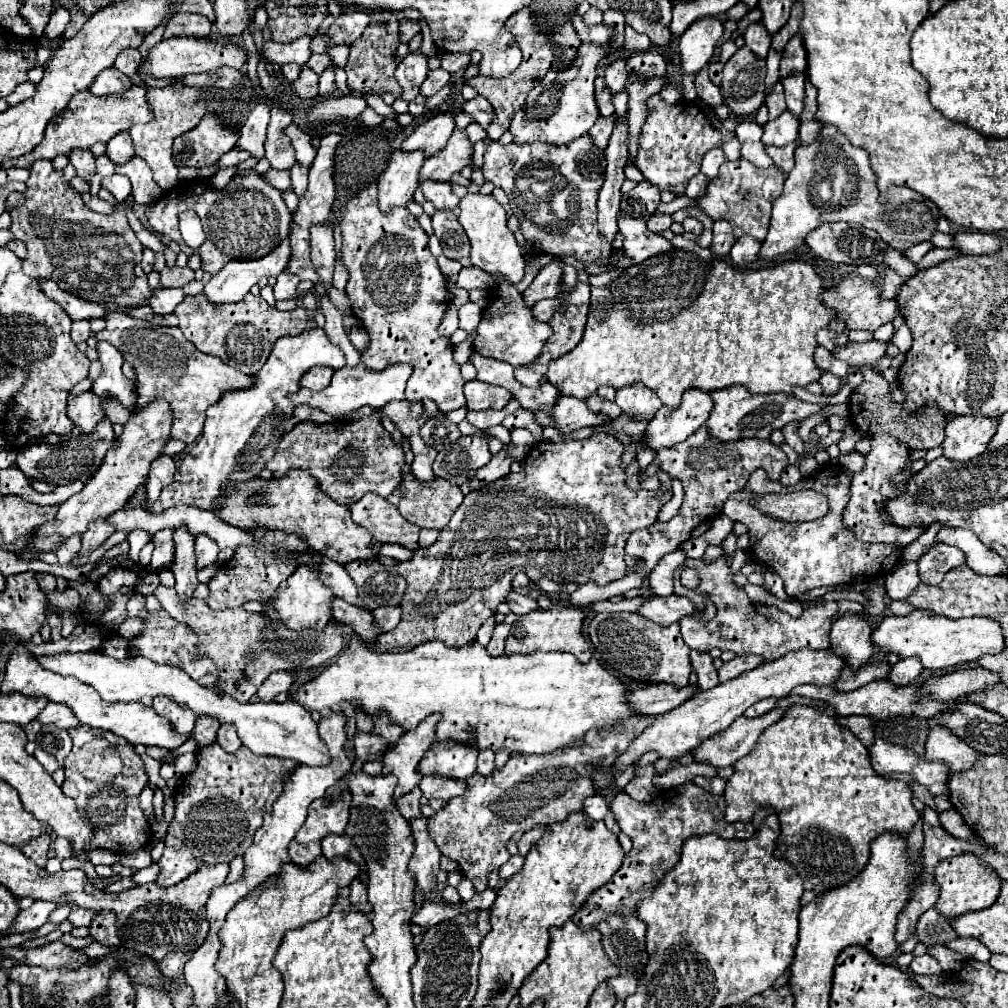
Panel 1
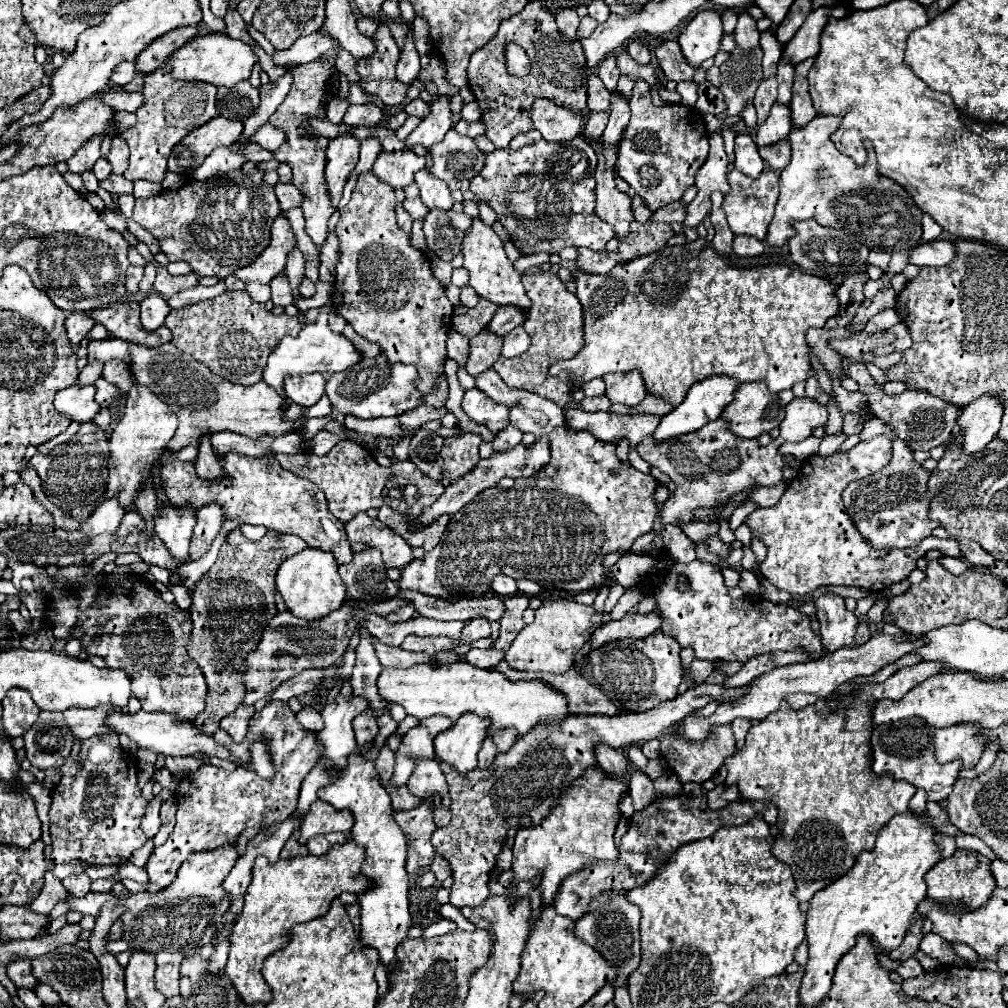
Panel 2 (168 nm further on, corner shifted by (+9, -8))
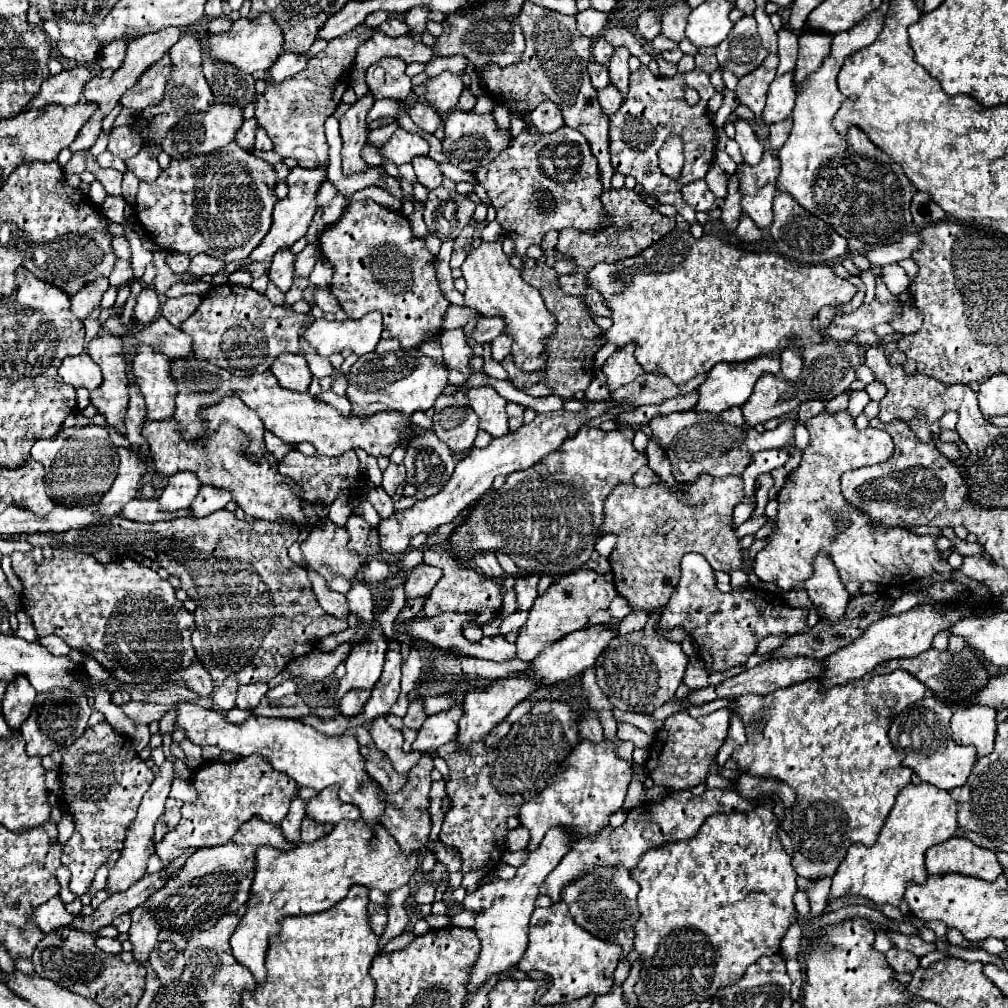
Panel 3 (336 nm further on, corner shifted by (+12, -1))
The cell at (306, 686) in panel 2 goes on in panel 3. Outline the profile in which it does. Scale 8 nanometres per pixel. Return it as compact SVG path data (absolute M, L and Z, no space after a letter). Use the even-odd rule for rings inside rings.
M350 643L338 645L338 649L330 653L322 653L318 649L294 659L286 669L296 677L296 679L306 679L306 681L320 681L326 679L328 675L334 673L334 669L348 657L350 653Z

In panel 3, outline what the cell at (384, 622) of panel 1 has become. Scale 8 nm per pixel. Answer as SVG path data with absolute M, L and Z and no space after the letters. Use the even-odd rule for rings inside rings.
M418 565L412 569L410 577L406 579L406 595L408 597L418 597L418 595L428 595L430 589L440 581L442 569L432 567L432 565Z

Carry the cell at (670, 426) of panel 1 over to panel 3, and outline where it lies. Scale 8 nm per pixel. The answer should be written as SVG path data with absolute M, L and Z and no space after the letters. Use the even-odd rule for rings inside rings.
M774 353L774 357L758 357L758 361L746 361L746 365L714 365L714 369L710 369L708 379L704 385L698 387L698 405L694 407L696 411L708 411L708 413L722 413L728 407L734 405L744 405L750 399L750 393L754 391L754 385L758 381L758 377L766 375L766 373L780 373L780 353Z

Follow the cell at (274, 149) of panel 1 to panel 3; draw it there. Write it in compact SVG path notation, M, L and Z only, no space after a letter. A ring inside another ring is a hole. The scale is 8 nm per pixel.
M294 167L286 179L290 191L286 195L286 199L278 201L274 207L274 221L272 227L268 231L268 235L262 239L262 243L252 251L252 259L254 261L262 261L262 259L270 259L274 257L274 253L282 247L290 247L294 245L300 237L306 235L310 221L314 217L314 213L318 211L318 203L316 203L316 193L320 189L320 185L326 181L326 167L318 167L318 169L304 169L304 167Z

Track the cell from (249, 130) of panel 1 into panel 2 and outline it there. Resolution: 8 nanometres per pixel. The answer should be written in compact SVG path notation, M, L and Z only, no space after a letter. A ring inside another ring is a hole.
M285 74L283 78L279 78L279 82L275 84L265 84L261 86L261 104L255 110L253 116L247 118L245 128L243 128L243 138L251 138L267 120L269 116L277 110L277 106L283 102L283 98L287 96L291 86L291 74Z

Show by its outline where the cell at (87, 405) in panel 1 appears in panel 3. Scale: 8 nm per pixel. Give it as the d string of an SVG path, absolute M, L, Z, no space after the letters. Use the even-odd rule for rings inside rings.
M88 353L66 357L58 369L58 375L64 383L70 383L76 389L84 387L88 391L94 391L102 383L102 373Z

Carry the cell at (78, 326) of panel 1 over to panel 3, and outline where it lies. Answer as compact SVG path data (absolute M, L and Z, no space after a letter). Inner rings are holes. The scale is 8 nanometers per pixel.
M98 277L96 281L90 281L90 285L82 287L80 293L76 293L72 297L72 313L76 317L84 319L92 309L96 309L100 305L100 299L102 299L106 289L108 289L106 277Z

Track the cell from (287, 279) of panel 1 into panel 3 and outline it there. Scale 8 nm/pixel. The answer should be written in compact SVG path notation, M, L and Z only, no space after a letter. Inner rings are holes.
M280 249L276 255L274 255L274 261L272 261L272 267L270 267L270 281L274 281L274 285L280 289L280 291L288 291L290 285L292 285L292 277L294 277L294 261L296 261L296 255L290 251L290 249Z

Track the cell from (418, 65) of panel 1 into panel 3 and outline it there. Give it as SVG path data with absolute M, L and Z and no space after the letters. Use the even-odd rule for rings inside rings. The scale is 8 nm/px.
M414 7L414 9L408 11L408 15L406 15L406 25L410 27L412 33L424 33L424 31L426 31L428 13L430 13L430 9L426 9L426 7Z

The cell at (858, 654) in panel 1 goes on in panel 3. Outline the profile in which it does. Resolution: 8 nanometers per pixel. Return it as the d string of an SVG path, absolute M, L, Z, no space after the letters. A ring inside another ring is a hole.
M818 553L812 567L814 567L814 573L804 583L804 589L808 591L810 601L818 609L820 619L838 623L846 611L850 595L838 577L834 561L826 557L826 553Z

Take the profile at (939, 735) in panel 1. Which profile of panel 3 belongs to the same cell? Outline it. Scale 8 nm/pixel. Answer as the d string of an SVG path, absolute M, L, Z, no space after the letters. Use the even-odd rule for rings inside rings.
M986 705L958 709L952 715L950 729L960 745L974 745L978 755L990 755L996 735L996 709L986 709Z

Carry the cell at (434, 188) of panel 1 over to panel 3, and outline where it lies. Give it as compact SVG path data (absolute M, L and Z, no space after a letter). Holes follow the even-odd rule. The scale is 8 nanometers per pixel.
M414 157L412 159L414 171L418 181L426 187L426 189L436 189L436 187L446 187L446 189L454 189L456 183L452 179L446 179L444 173L440 171L438 163L430 157Z

